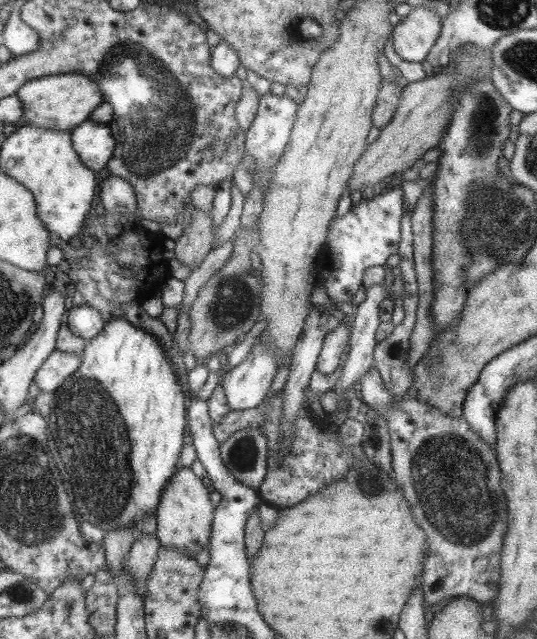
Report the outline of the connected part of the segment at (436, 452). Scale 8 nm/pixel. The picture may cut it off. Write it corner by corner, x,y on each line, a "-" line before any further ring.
373,367
361,377
359,383
362,401
386,421
395,477
401,481
401,489
405,489
405,497
409,497
409,505
413,505
413,513
417,513
421,529
429,533
429,555
425,557
425,573
421,574
419,587
423,591
425,609
433,607
441,599
462,595
478,603
493,603
500,591
500,555
508,511
505,495
499,487
501,477
495,449
483,443
463,416
449,417
411,394
394,398

